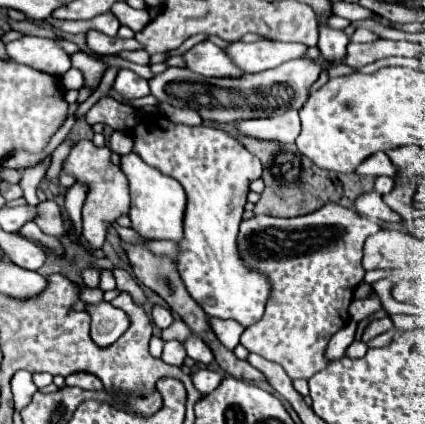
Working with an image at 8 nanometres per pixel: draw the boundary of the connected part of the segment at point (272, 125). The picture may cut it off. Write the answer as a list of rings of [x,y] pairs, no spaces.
[[[286,111],[276,117],[268,119],[248,119],[240,121],[238,131],[242,135],[250,135],[256,139],[280,141],[280,143],[294,143],[300,133],[300,119],[298,111]]]

